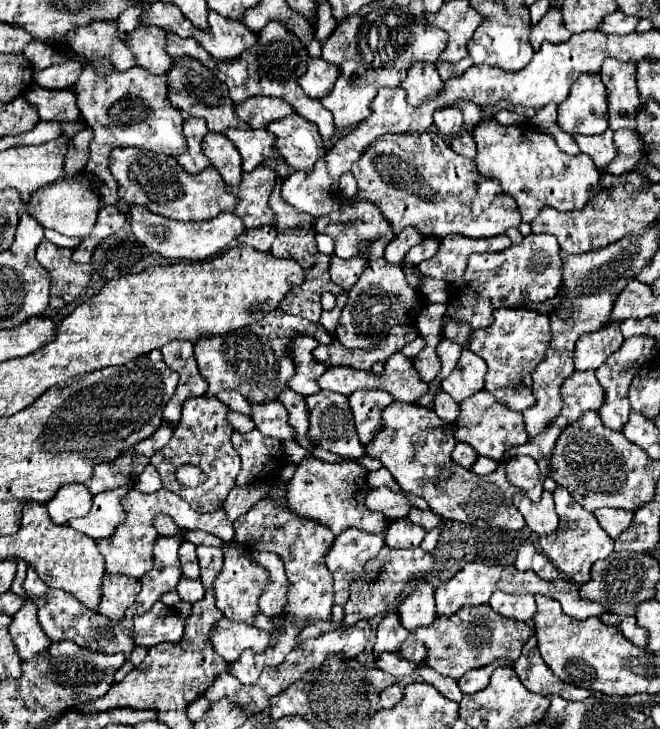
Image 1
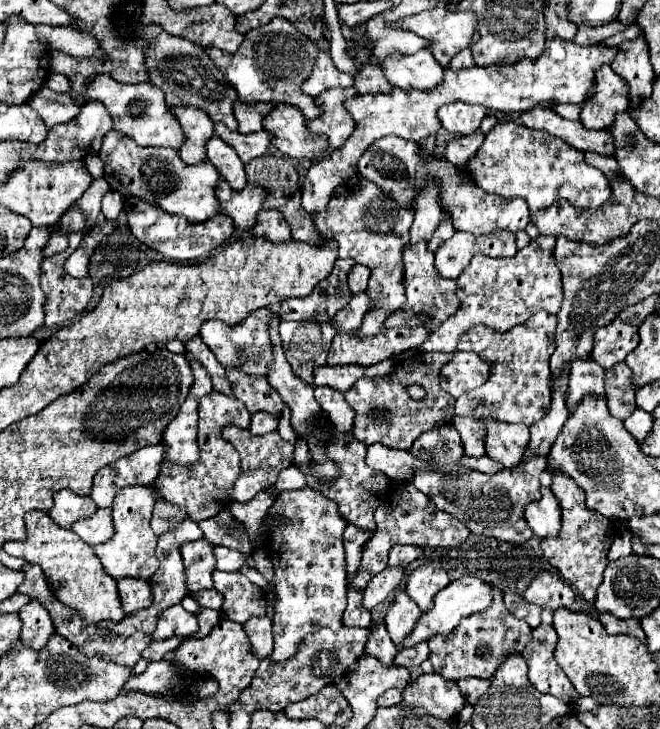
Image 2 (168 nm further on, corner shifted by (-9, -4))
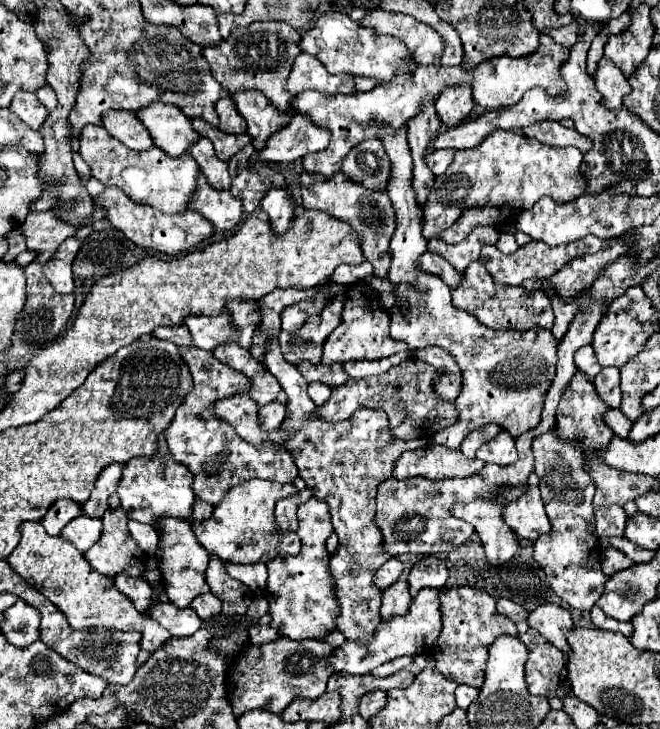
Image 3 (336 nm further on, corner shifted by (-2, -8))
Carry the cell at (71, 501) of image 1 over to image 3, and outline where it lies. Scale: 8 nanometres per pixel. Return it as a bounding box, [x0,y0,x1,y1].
[42,499,82,535]

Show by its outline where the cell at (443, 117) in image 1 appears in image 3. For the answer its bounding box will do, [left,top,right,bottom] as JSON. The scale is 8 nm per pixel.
[436,83,474,127]

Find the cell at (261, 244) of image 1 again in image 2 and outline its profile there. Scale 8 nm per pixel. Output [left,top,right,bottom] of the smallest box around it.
[251,209,291,243]

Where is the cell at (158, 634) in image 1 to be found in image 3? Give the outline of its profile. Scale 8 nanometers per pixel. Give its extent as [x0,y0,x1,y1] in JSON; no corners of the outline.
[150,603,202,637]

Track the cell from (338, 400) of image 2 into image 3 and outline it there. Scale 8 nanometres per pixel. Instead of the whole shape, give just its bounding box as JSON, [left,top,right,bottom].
[308,383,330,405]

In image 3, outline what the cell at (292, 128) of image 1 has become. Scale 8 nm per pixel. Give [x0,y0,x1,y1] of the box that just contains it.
[230,89,290,151]

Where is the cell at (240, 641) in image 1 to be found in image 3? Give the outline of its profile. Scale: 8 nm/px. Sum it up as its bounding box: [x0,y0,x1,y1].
[250,625,282,643]

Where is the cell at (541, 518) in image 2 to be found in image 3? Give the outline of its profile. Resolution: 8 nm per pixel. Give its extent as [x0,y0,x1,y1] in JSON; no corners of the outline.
[502,487,550,541]

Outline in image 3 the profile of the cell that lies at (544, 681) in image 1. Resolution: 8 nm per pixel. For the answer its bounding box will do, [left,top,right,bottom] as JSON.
[520,629,566,697]

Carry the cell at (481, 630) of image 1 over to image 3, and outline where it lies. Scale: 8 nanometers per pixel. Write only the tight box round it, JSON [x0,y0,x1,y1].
[432,587,518,687]

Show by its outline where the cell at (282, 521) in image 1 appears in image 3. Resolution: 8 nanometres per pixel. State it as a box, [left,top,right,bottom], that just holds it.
[266,499,338,639]

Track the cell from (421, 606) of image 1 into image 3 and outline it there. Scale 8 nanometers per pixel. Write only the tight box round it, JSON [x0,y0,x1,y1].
[408,555,448,595]

